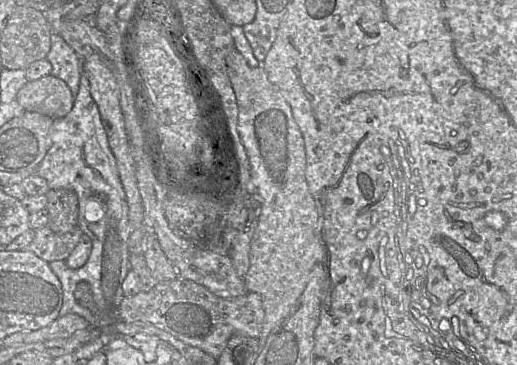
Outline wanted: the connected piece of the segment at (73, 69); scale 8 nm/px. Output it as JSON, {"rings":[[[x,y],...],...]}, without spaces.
{"rings":[[[53,32],[50,39],[51,49],[46,60],[52,65],[51,74],[69,86],[75,99],[79,91],[83,60],[58,33]]]}

